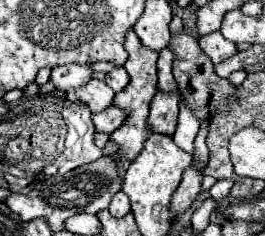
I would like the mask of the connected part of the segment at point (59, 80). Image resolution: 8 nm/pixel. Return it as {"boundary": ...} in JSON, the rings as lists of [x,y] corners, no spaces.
{"boundary":[[[65,64],[65,66],[55,66],[51,72],[51,80],[55,88],[61,92],[89,82],[91,76],[93,76],[91,64]]]}

